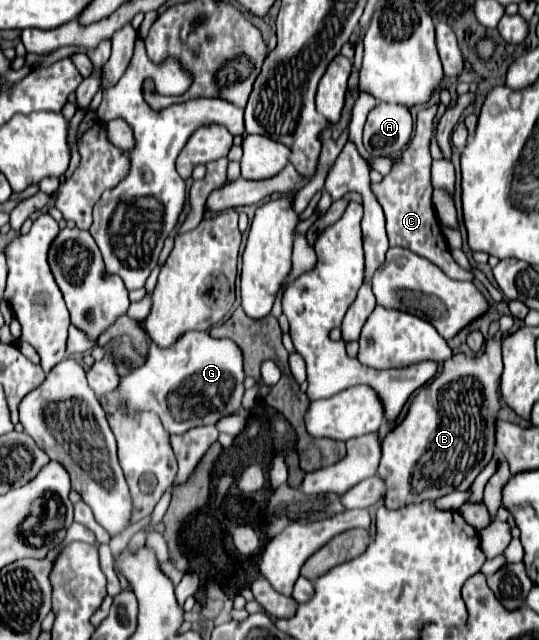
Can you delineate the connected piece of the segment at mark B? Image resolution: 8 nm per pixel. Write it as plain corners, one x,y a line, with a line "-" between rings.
501,335
487,341
487,349
479,359
467,357
463,353
443,363
439,375
431,381
431,385
421,387
413,397
413,411
391,429
383,441
383,457
377,469
377,475
385,479
385,507
399,509
405,505
433,501
451,491
465,491
469,483
481,473
481,469
491,461
495,453
495,417
501,407
499,397
499,377
503,371
501,363

